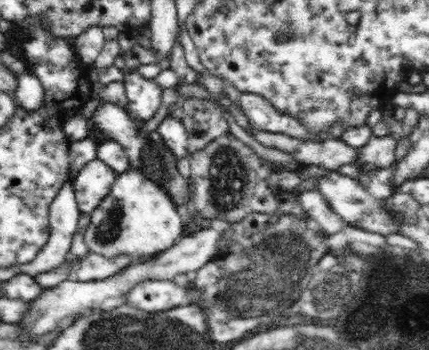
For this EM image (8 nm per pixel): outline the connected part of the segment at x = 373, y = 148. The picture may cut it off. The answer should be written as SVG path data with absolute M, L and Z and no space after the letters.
M393 134L373 136L367 145L359 148L357 163L353 163L367 176L373 177L376 170L389 167L395 161L398 139Z

